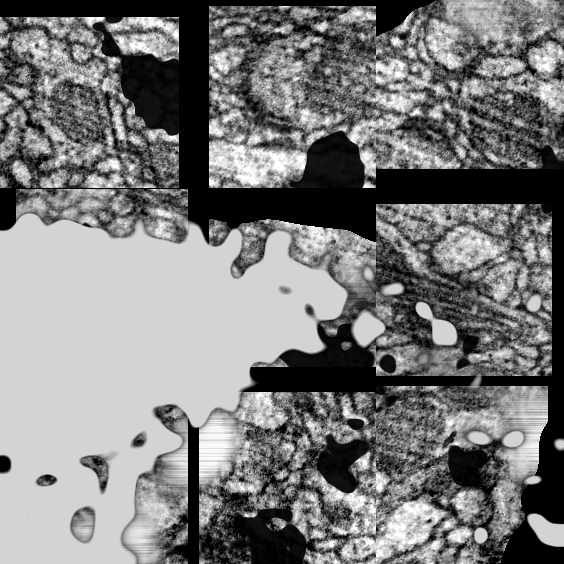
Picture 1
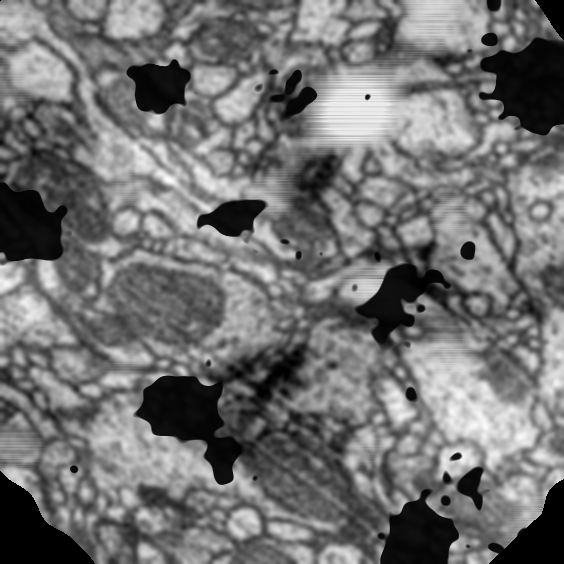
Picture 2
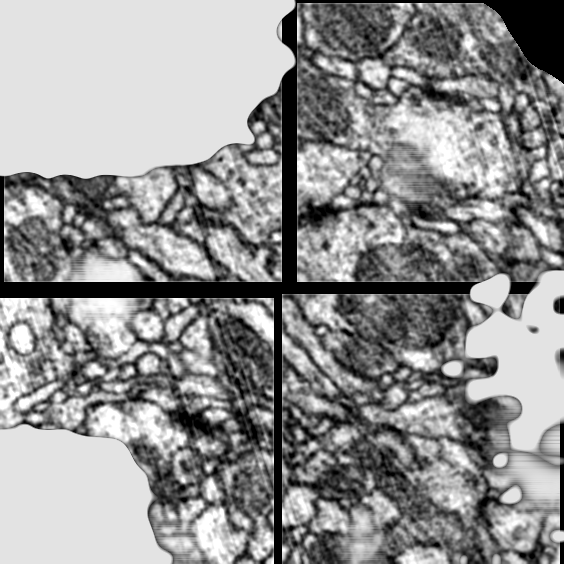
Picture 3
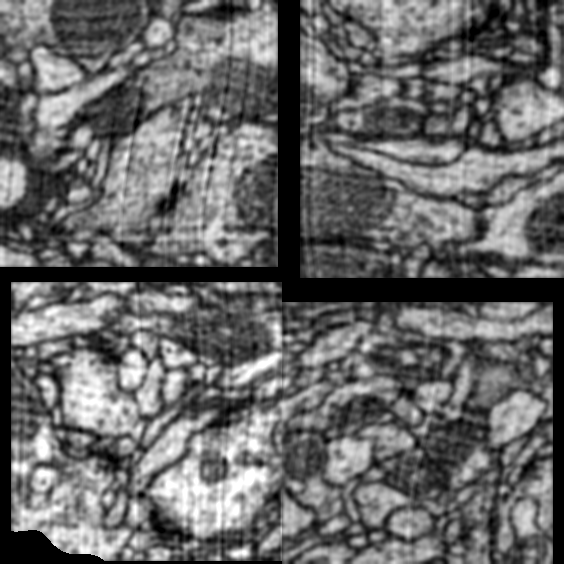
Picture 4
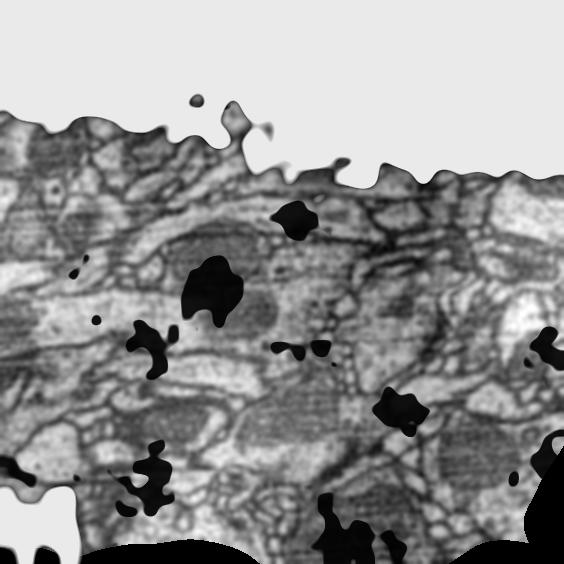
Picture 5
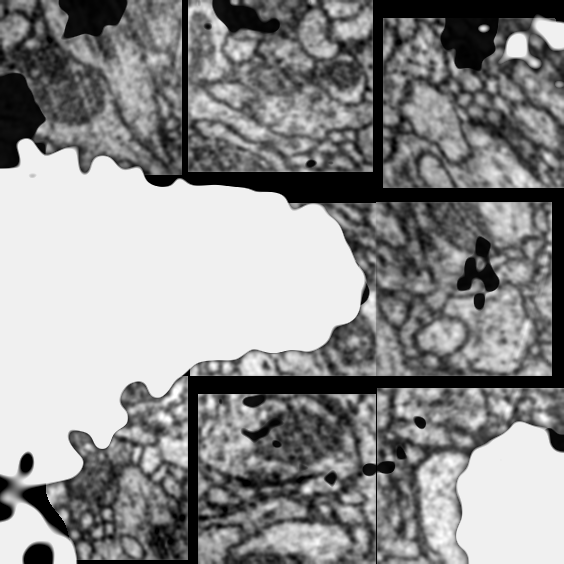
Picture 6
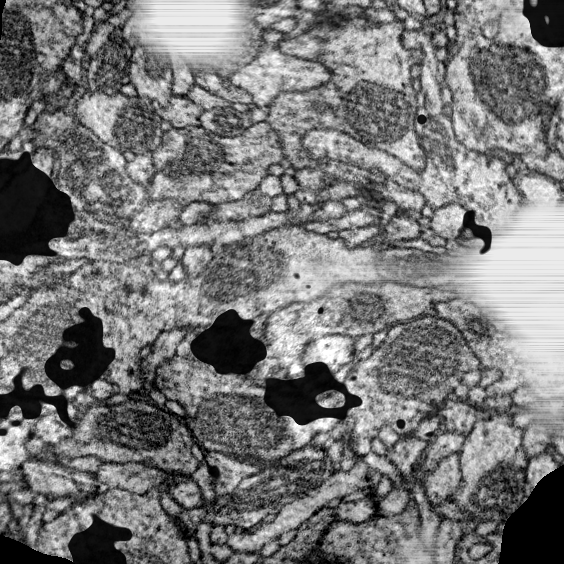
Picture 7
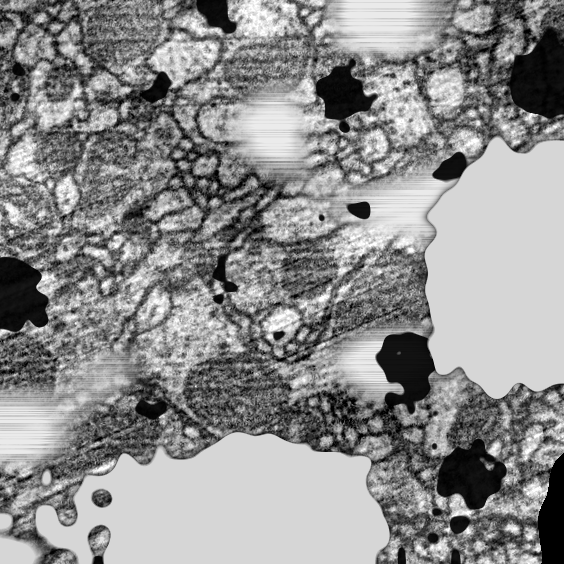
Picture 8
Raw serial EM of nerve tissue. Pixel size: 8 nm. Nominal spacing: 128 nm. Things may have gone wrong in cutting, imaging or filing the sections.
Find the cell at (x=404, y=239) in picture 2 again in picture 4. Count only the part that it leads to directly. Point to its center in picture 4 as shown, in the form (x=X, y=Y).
(x=132, y=366)

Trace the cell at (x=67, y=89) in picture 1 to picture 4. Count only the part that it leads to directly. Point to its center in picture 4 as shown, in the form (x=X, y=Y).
(x=298, y=461)

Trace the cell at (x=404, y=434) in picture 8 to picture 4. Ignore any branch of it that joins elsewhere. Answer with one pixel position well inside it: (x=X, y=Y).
(x=3, y=69)

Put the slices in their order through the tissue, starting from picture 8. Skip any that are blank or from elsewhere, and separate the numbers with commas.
8, 7, 6, 5, 4, 3, 2, 1

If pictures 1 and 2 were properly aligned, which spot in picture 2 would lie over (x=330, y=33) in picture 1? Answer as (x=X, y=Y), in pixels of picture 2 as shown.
(x=169, y=356)

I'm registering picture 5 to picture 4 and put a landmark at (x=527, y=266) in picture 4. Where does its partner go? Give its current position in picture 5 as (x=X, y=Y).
(x=40, y=303)

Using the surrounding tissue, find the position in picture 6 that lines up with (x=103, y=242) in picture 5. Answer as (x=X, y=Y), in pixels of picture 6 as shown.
(x=197, y=90)

